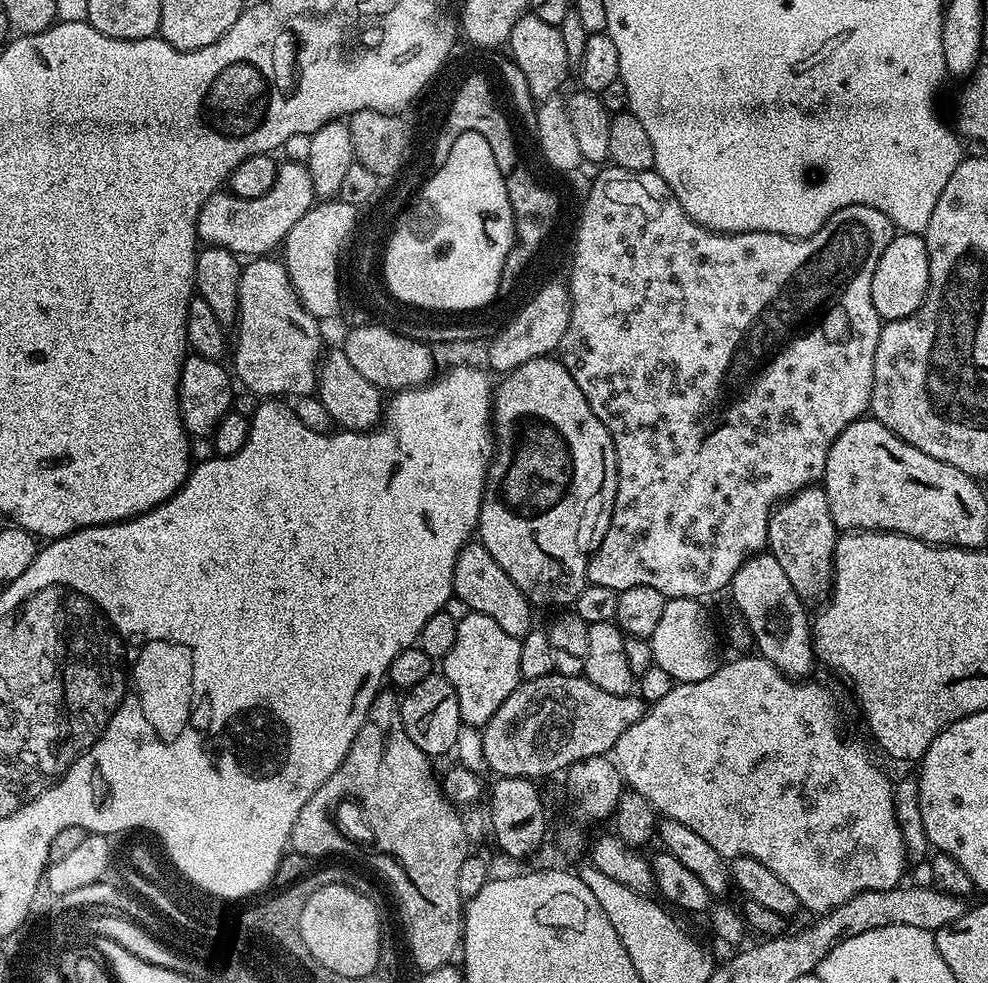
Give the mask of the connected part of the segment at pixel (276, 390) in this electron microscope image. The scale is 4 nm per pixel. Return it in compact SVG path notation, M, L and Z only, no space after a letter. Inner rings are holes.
M252 258L247 261L240 269L240 285L238 286L238 310L236 311L236 322L234 331L236 331L236 372L234 368L234 376L237 381L240 380L253 392L256 396L264 396L260 398L295 398L298 396L311 396L316 391L316 369L320 363L322 355L322 347L320 348L320 328L321 321L315 316L310 315L302 306L302 302L296 297L294 286L290 282L288 272L284 268L283 263L276 258Z

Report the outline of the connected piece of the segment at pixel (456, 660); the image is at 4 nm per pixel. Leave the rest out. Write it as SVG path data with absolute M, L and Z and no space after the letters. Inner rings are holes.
M465 611L463 615L444 656L442 674L450 686L454 686L454 694L458 694L461 721L471 728L483 729L484 724L494 718L498 706L502 706L522 682L520 640L506 634L506 630L502 630L494 618L486 618L486 614Z

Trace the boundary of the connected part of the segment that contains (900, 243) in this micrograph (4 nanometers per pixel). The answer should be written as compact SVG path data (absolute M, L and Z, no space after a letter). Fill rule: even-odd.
M893 235L890 246L886 246L886 250L882 250L882 258L878 258L878 266L874 266L874 282L870 282L870 298L881 321L914 314L914 310L918 310L926 298L929 278L930 262L923 235Z

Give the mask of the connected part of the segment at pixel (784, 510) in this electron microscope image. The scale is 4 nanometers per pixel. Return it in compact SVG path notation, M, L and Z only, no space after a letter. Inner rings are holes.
M813 486L795 492L788 499L780 501L768 518L767 551L778 558L778 566L790 578L790 586L801 600L819 601L829 595L832 586L832 555L836 552L838 529L830 514L830 502L823 487Z

